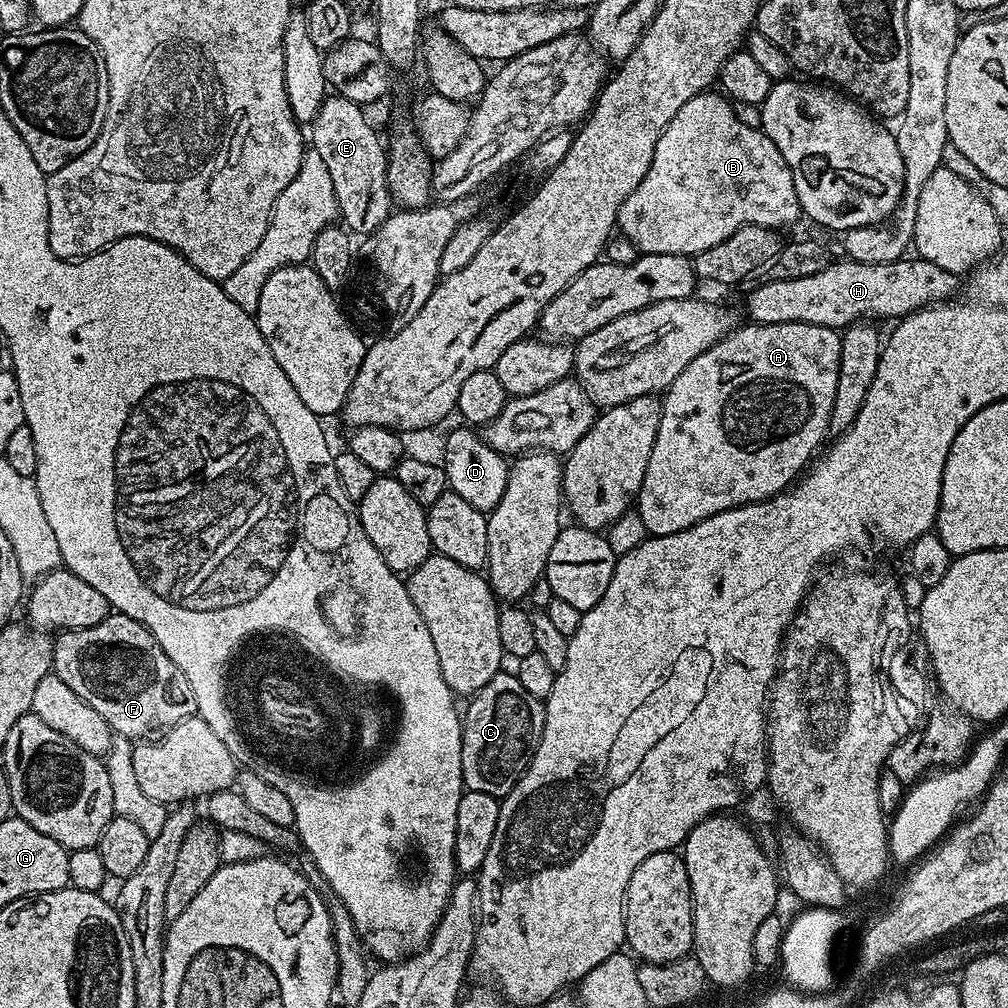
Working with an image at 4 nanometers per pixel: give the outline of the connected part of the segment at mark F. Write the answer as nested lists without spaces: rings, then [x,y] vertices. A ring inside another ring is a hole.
[[[109,614],[102,622],[98,622],[98,626],[61,631],[52,646],[52,672],[62,678],[62,682],[66,682],[66,686],[70,686],[70,690],[74,690],[74,694],[86,702],[86,706],[98,710],[115,735],[124,735],[133,742],[173,728],[179,720],[185,720],[196,711],[194,690],[190,690],[186,674],[182,674],[166,650],[158,646],[147,626],[129,616]]]

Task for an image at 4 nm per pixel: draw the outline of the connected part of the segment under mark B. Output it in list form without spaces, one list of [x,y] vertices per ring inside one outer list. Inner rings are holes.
[[[709,90],[699,92],[694,98],[690,98],[690,102],[686,102],[686,106],[682,106],[682,110],[678,110],[674,118],[670,118],[670,126],[666,126],[666,130],[662,130],[662,138],[658,138],[658,146],[654,150],[650,170],[646,170],[646,178],[642,178],[642,182],[638,182],[638,186],[628,195],[626,202],[622,202],[620,212],[616,216],[616,223],[622,236],[628,239],[640,254],[678,254],[691,258],[702,250],[710,250],[710,246],[718,246],[718,242],[730,238],[747,224],[785,230],[784,228],[790,227],[796,219],[801,219],[801,216],[798,194],[794,190],[794,174],[790,166],[786,166],[786,158],[782,158],[778,146],[774,146],[774,142],[763,130],[746,126],[746,122],[739,120],[736,117],[735,107],[727,96],[719,91]]]

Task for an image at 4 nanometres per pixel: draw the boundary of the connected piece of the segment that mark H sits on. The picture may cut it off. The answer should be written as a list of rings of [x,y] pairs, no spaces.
[[[840,258],[837,264],[830,262],[818,274],[810,274],[807,278],[760,282],[748,296],[747,319],[757,324],[813,324],[843,330],[865,318],[895,321],[911,312],[929,308],[931,304],[943,304],[957,295],[961,284],[957,273],[942,270],[942,266],[919,258],[905,258],[878,266]]]

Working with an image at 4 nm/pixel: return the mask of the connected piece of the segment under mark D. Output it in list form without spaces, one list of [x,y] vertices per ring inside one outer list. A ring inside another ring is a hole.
[[[459,426],[444,440],[444,460],[442,467],[448,487],[451,492],[458,494],[465,502],[470,502],[474,510],[490,513],[498,502],[502,502],[502,494],[506,494],[508,481],[509,461],[499,452],[485,442],[479,431],[468,426]]]

